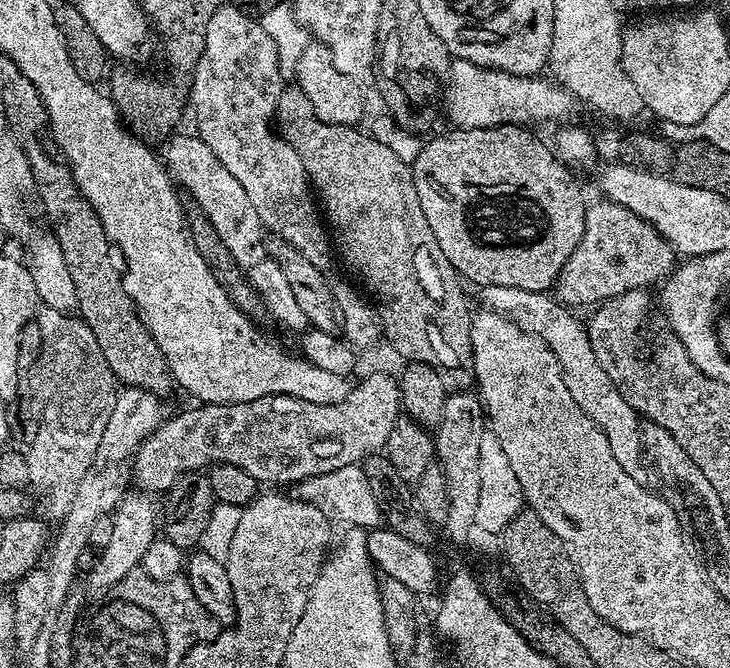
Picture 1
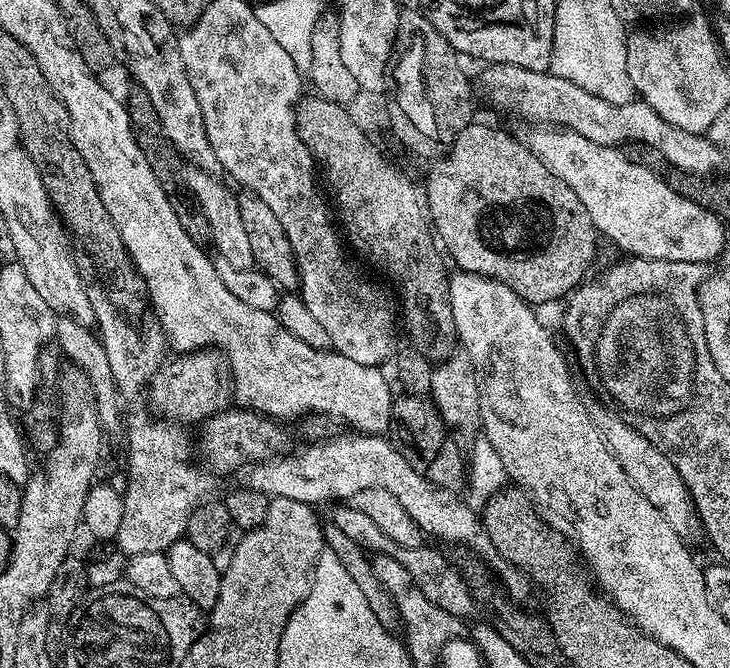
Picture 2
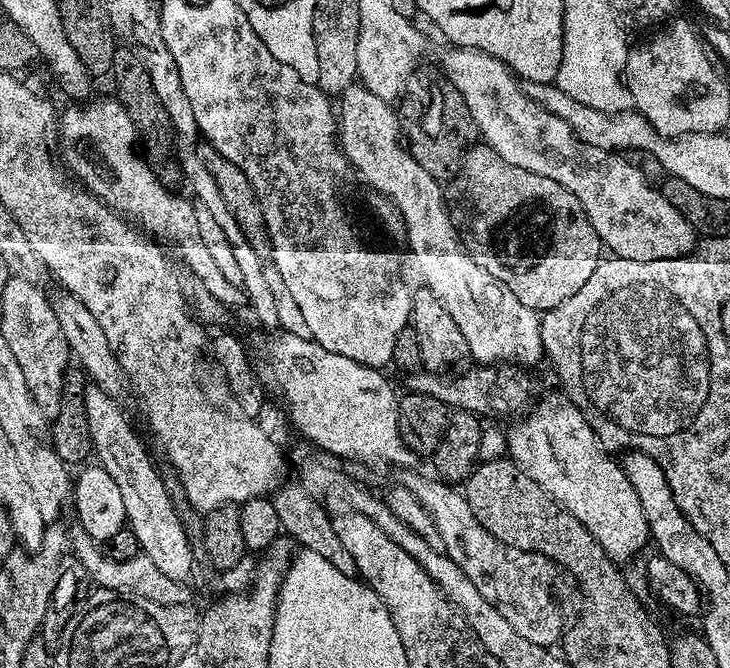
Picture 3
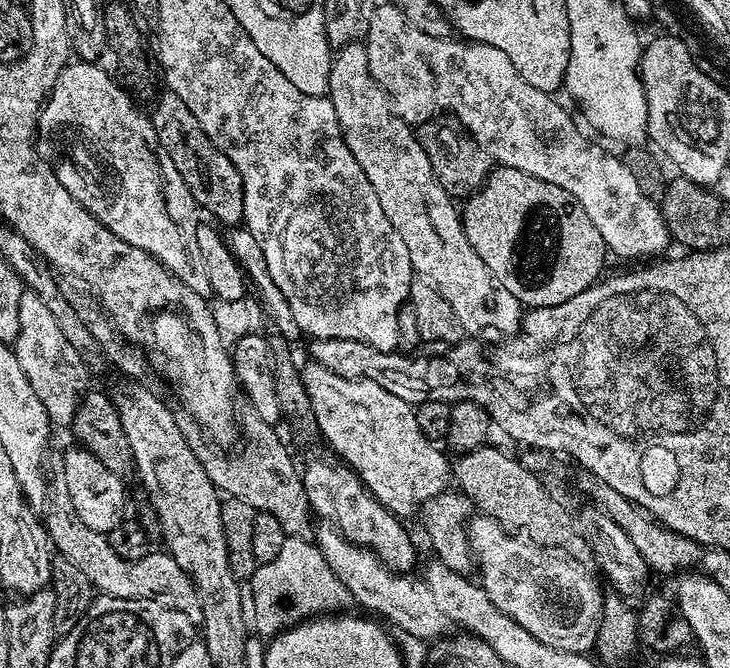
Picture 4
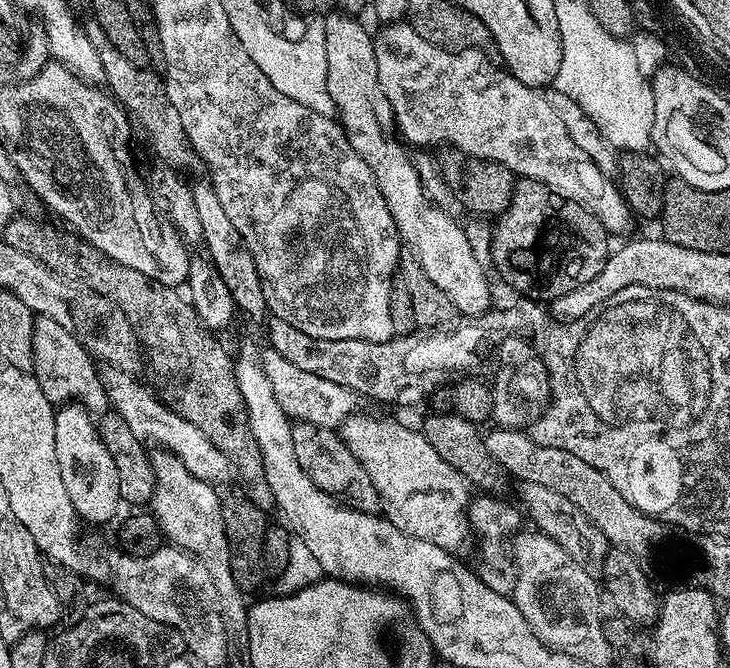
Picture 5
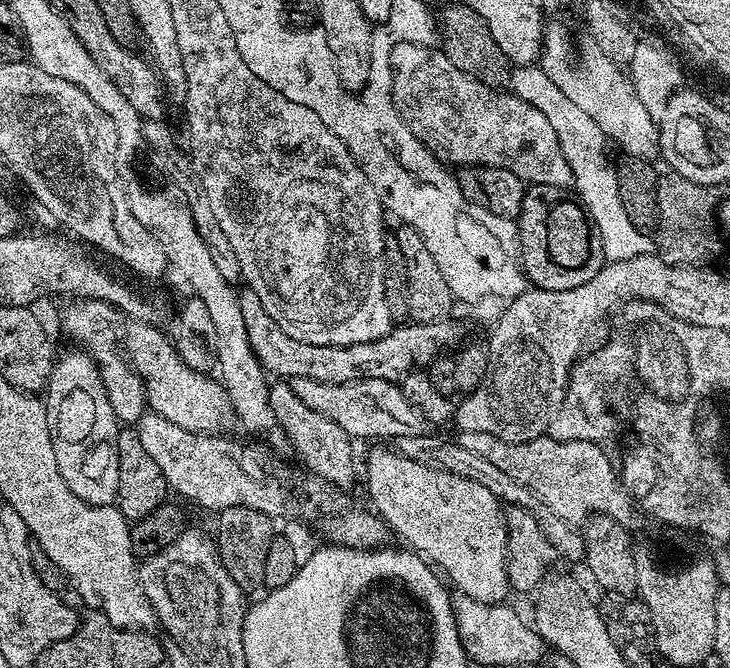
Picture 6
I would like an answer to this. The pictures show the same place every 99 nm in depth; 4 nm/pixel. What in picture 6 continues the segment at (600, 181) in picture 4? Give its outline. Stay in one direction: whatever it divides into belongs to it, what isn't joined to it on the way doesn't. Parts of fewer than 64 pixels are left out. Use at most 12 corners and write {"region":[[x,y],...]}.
{"region":[[402,42],[402,119],[439,160],[567,189],[550,121]]}

